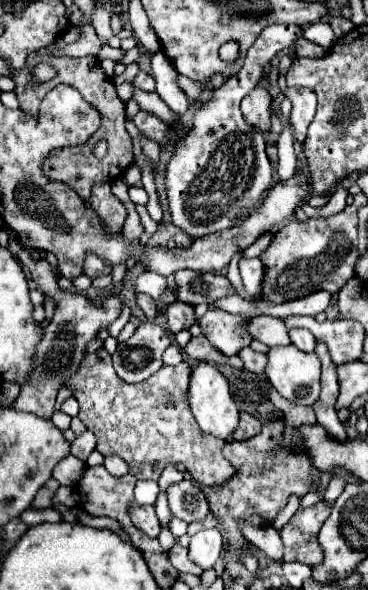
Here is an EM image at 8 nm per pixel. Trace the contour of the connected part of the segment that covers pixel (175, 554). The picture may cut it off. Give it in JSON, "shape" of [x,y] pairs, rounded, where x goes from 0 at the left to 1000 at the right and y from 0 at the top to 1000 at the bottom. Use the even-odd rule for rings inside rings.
{"shape":[[[473,922],[462,932],[457,932],[457,953],[484,966],[484,969],[516,969],[516,973],[549,973],[543,963],[533,963],[533,956],[522,956],[511,949],[511,929],[489,925],[489,922]]]}

